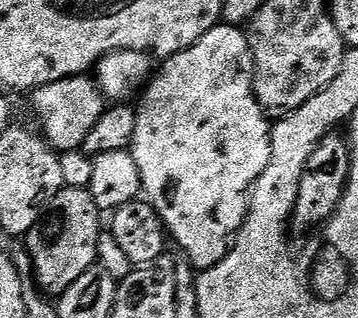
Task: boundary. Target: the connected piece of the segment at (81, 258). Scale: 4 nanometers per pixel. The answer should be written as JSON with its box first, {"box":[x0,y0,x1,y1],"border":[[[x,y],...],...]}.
{"box":[30,188,101,299],"border":[[[90,188],[59,190],[53,202],[53,213],[59,216],[59,234],[52,241],[39,245],[30,250],[33,259],[35,281],[39,288],[52,299],[59,298],[62,293],[69,291],[85,271],[89,271],[99,259],[99,217],[101,210],[93,203]]]}

